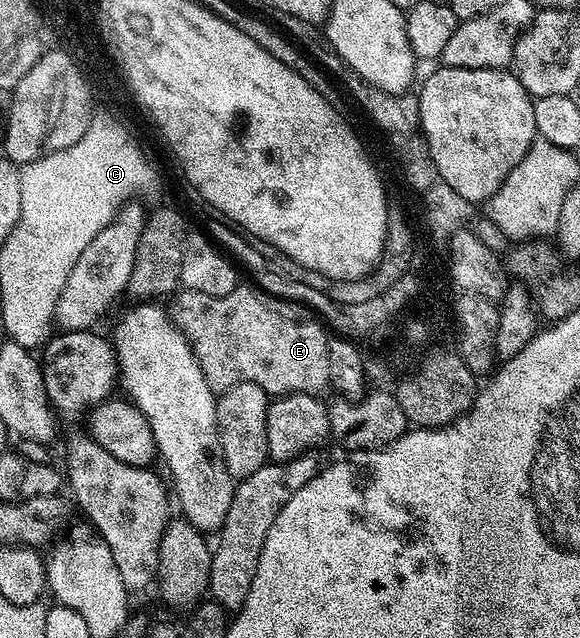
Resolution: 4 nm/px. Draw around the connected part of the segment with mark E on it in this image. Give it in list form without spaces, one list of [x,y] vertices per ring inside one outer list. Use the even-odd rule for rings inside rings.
[[[238,286],[231,290],[231,294],[222,296],[181,290],[176,293],[175,299],[177,301],[173,304],[173,313],[171,310],[173,325],[193,349],[193,359],[201,368],[205,381],[209,383],[210,392],[220,394],[236,384],[254,384],[273,398],[291,396],[295,392],[320,397],[321,391],[330,387],[330,337],[325,336],[326,329],[320,323],[300,324],[299,321],[284,316],[273,305],[276,303],[272,299],[266,298],[253,286]]]

